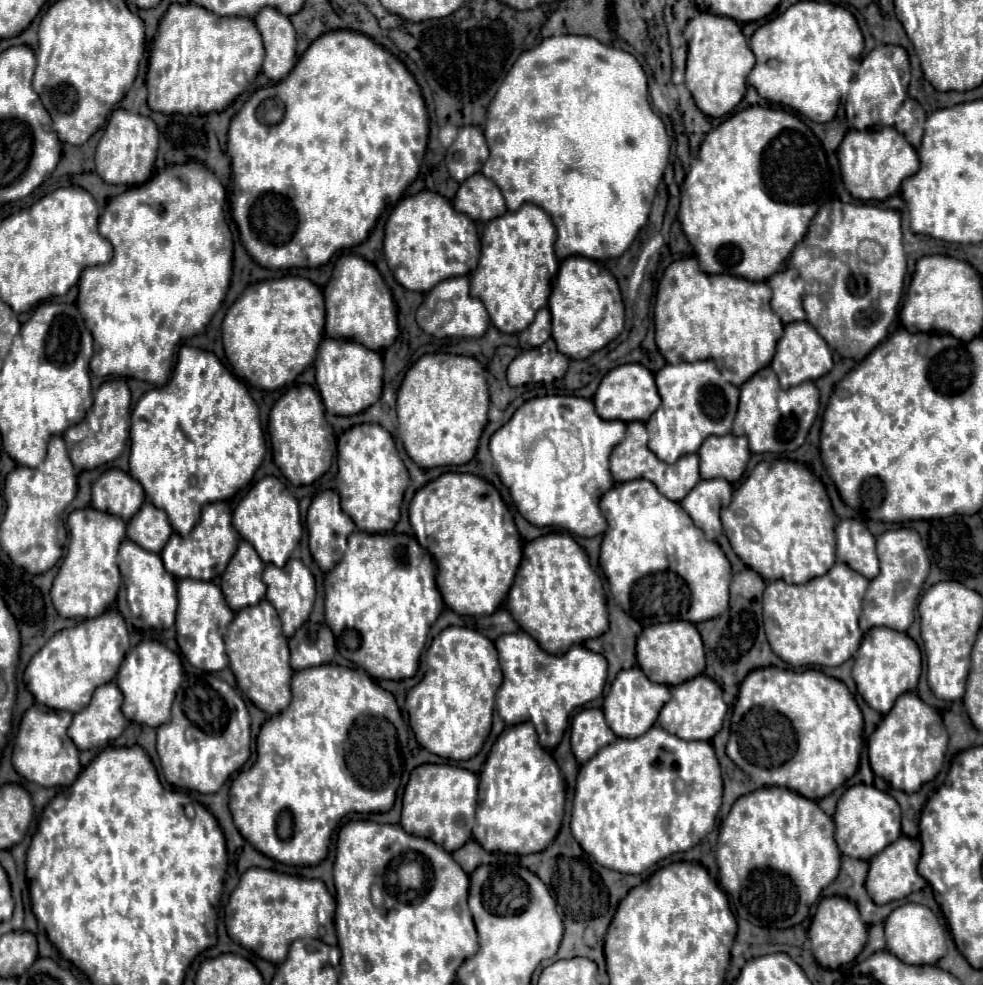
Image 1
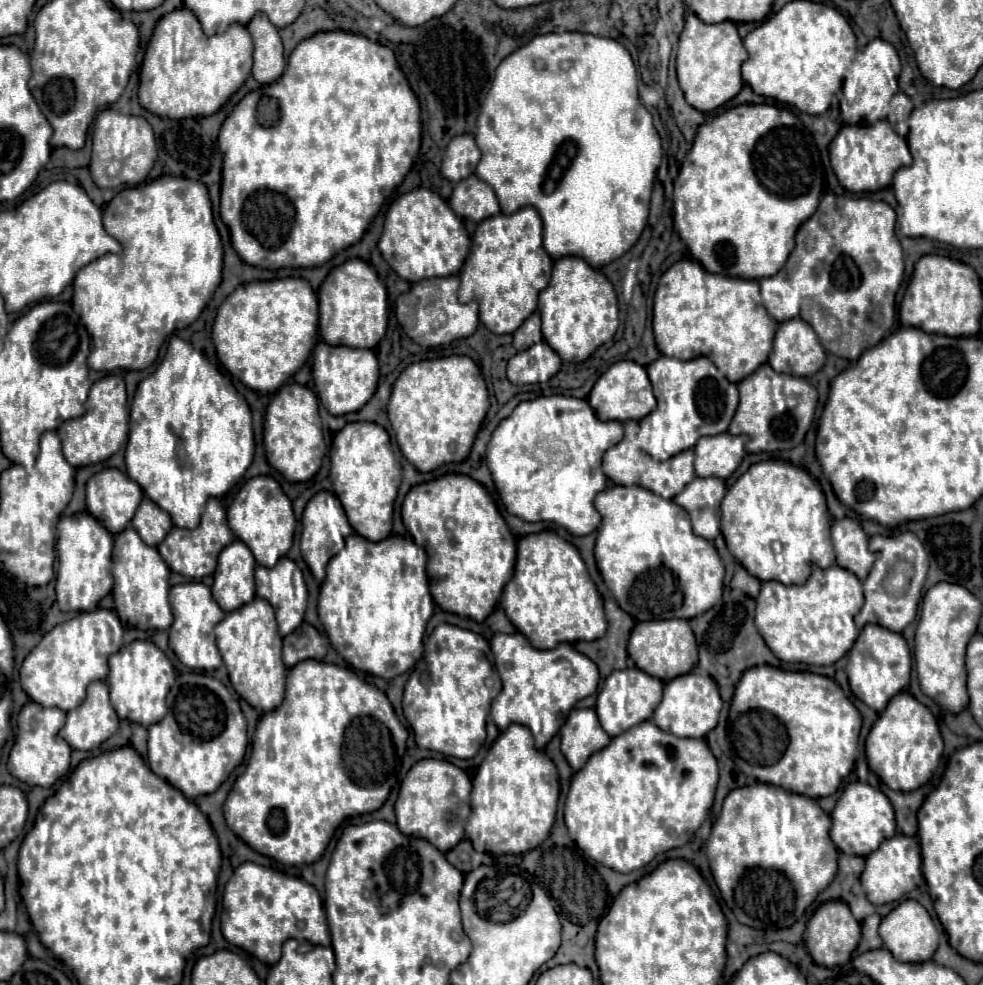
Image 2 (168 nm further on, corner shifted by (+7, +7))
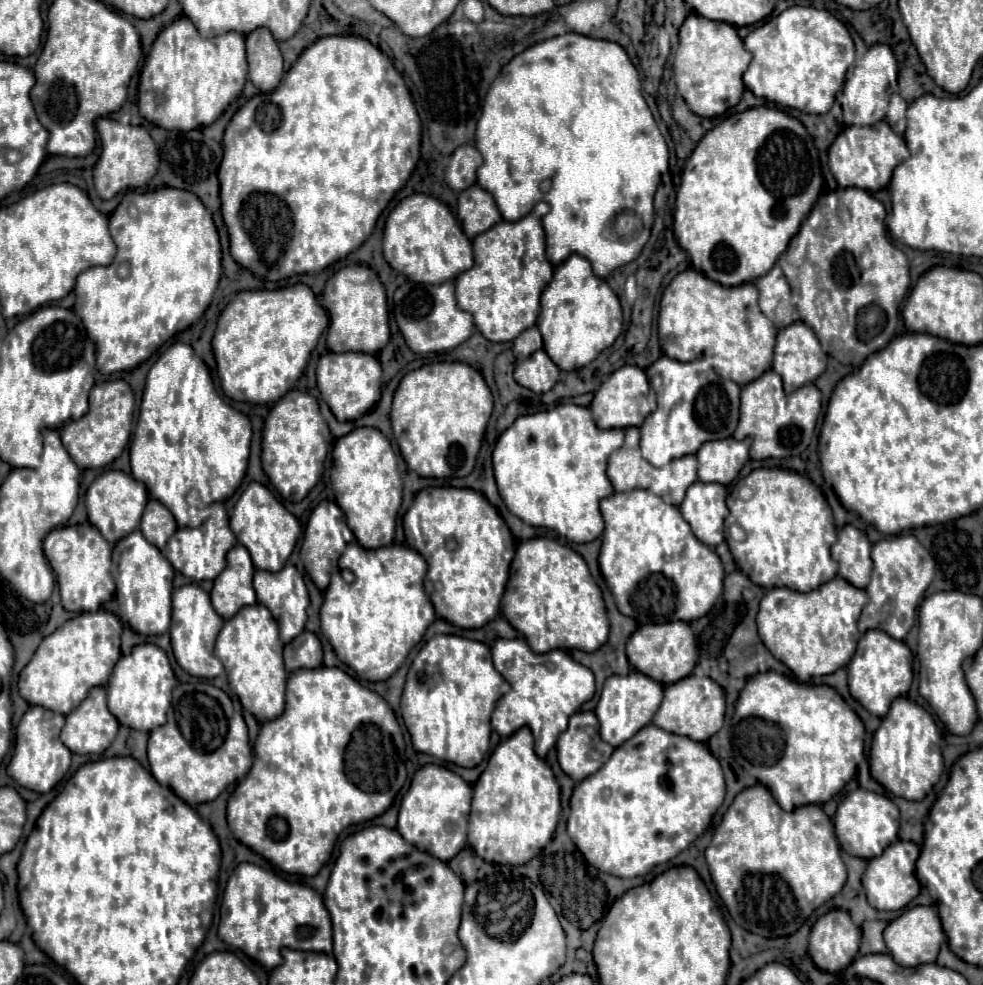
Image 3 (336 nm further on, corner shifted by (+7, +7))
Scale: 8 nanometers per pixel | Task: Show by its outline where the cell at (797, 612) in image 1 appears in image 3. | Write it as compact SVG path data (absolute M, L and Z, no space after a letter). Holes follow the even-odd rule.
M834 577L808 593L798 593L788 587L774 587L768 589L760 601L756 615L758 633L766 649L800 679L828 675L848 665L854 655L860 637L856 623L866 601L866 591L854 587L842 577Z

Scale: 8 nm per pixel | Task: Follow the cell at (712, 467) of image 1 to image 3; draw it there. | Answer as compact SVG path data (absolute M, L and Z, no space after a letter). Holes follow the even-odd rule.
M734 437L706 441L696 457L698 457L698 479L714 481L720 485L730 485L740 473L742 465L748 461L750 437L738 441Z

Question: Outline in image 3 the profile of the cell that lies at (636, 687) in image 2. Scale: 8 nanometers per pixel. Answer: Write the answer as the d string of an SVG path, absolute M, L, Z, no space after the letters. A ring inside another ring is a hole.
M638 671L608 677L594 711L600 721L600 737L612 747L618 747L622 745L622 741L628 741L638 729L642 729L642 725L648 725L652 721L658 705L662 703L662 691L664 691L662 683Z

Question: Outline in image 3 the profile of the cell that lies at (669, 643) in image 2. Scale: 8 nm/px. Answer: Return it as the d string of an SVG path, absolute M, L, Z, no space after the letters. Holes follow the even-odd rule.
M672 621L664 625L642 625L628 639L626 657L634 669L638 669L640 673L646 673L648 677L652 677L662 685L688 677L694 671L694 665L698 661L694 633L690 625L684 621Z

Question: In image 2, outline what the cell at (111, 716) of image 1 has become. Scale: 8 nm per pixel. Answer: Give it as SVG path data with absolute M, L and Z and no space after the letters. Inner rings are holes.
M92 681L84 703L68 711L60 735L72 749L90 751L112 737L118 723L120 719L108 699L108 685L104 681Z

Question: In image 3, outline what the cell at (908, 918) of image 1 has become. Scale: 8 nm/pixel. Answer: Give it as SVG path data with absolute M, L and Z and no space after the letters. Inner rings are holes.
M922 905L912 907L904 911L900 917L896 917L892 923L888 923L888 927L884 929L884 941L888 953L894 957L894 961L898 961L898 965L906 965L906 967L934 963L944 939L946 935L942 931L940 917L934 907L922 907Z

